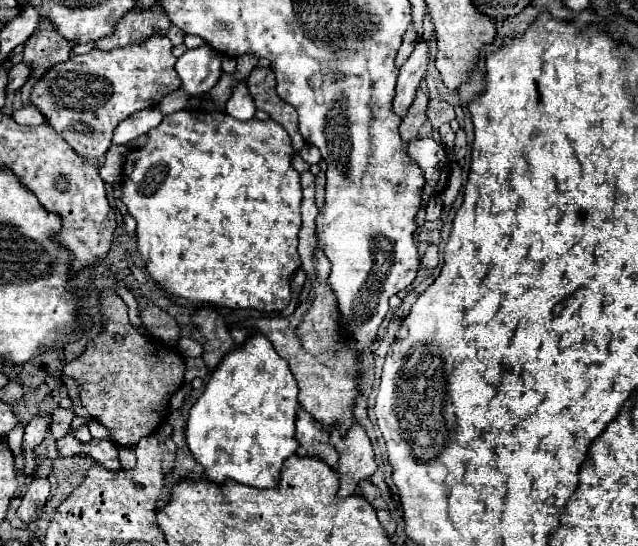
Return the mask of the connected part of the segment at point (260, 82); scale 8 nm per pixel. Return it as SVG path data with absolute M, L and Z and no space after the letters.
M256 67L248 79L246 79L248 91L252 91L256 109L266 111L276 123L280 123L290 137L302 137L298 133L298 119L286 119L292 113L292 107L288 103L284 103L278 93L276 93L276 79L272 69L264 69L264 67Z

